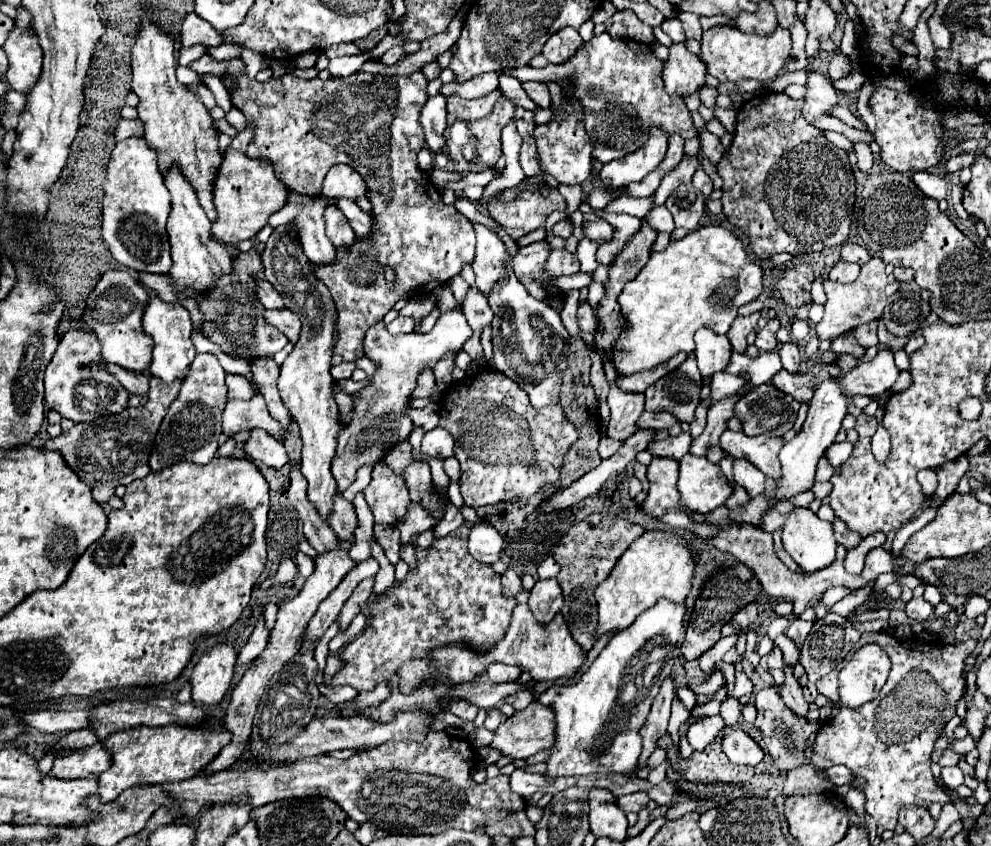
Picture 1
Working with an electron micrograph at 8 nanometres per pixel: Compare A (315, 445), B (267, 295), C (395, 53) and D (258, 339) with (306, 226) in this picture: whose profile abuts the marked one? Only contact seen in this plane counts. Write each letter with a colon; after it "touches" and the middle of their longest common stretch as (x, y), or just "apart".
A: touches (299, 243)
B: apart
C: apart
D: apart

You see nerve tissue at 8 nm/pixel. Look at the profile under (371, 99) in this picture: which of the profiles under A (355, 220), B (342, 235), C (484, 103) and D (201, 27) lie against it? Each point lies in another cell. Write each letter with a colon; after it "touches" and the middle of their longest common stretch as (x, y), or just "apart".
A: touches (370, 229)
B: touches (349, 244)
C: apart
D: apart

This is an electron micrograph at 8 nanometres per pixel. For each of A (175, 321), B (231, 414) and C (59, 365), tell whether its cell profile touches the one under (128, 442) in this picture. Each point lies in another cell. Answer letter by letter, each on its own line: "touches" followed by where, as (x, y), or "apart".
A: touches (164, 381)
B: apart
C: touches (100, 417)

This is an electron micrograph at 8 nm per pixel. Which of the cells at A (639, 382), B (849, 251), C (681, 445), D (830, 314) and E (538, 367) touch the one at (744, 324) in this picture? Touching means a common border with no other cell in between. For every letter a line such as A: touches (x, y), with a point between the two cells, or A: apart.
A: apart
B: apart
C: apart
D: apart
E: apart

